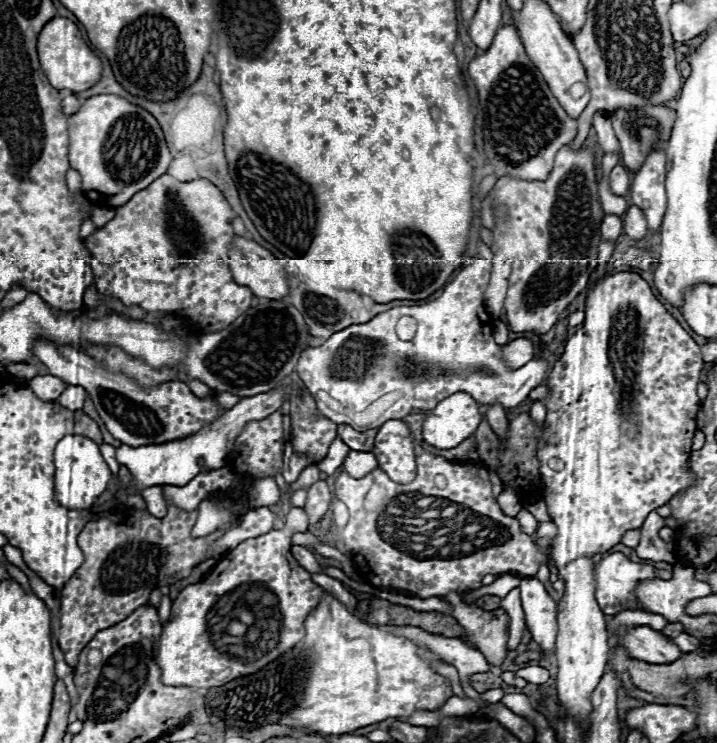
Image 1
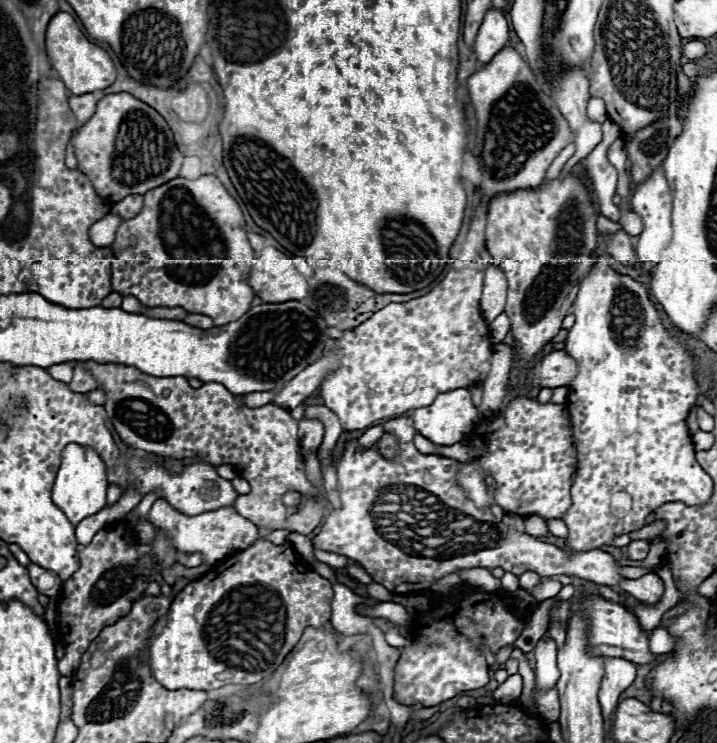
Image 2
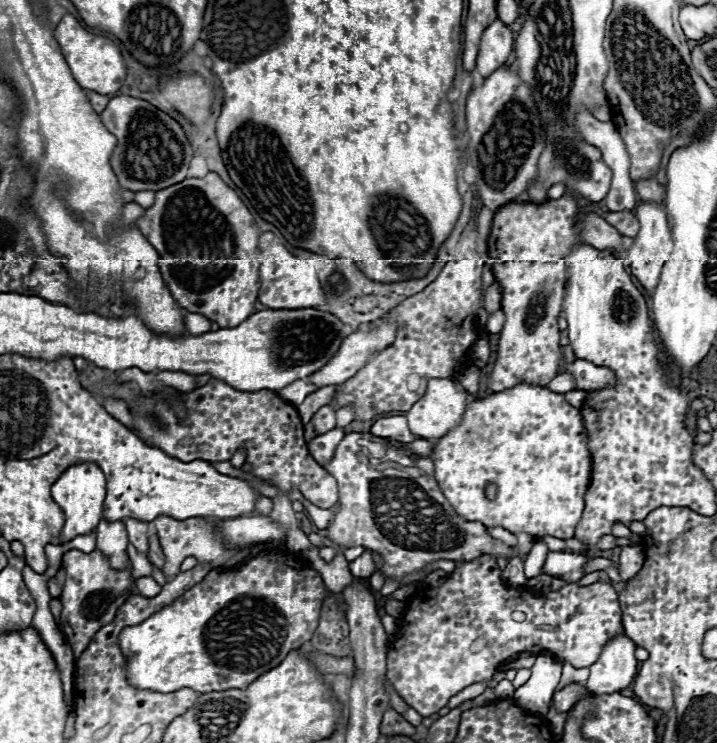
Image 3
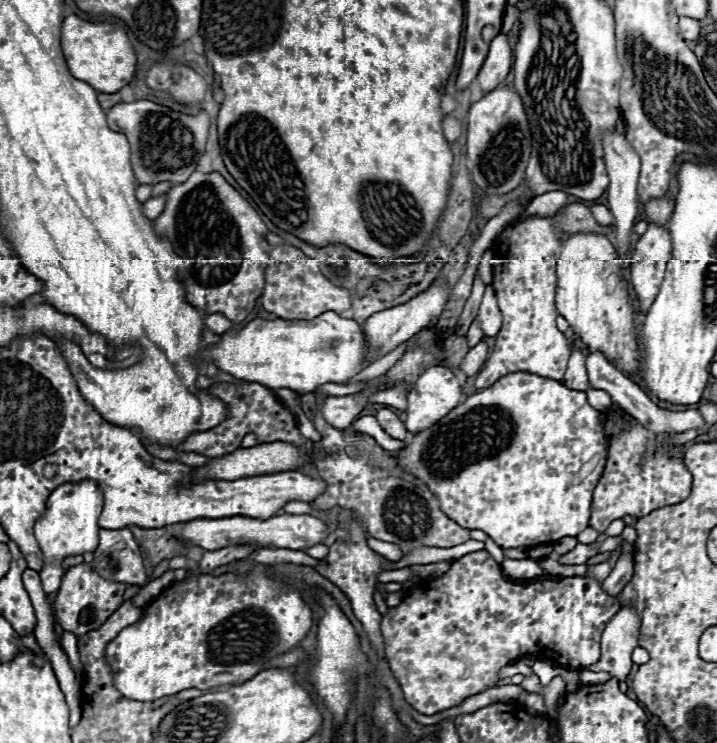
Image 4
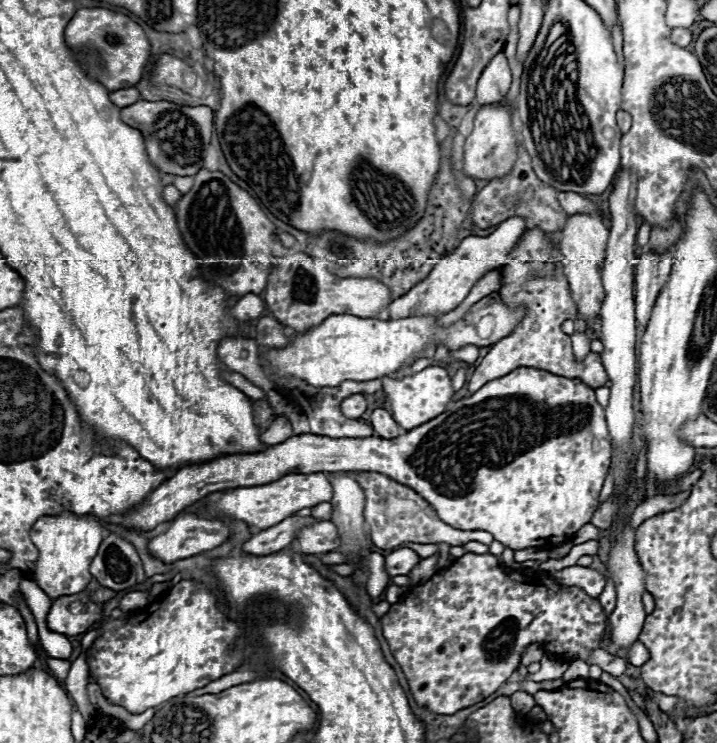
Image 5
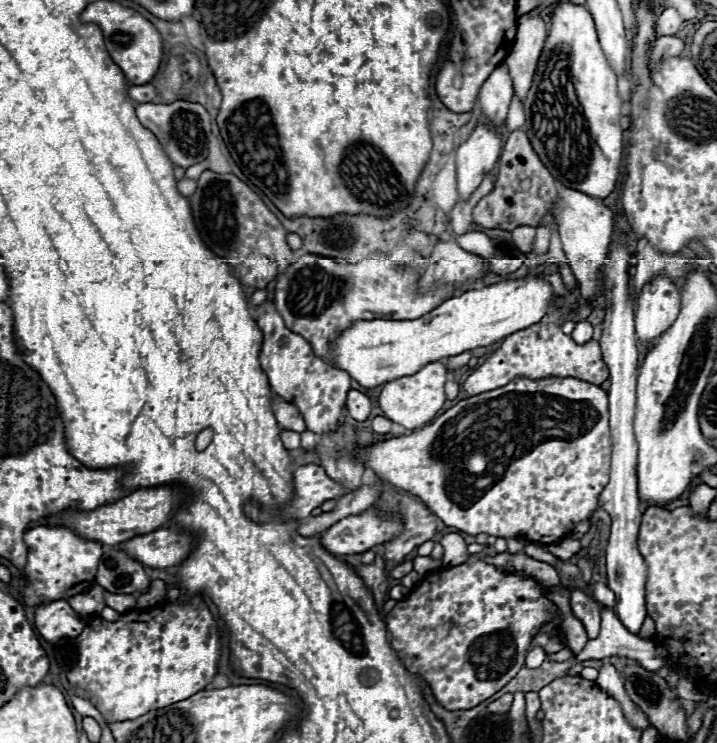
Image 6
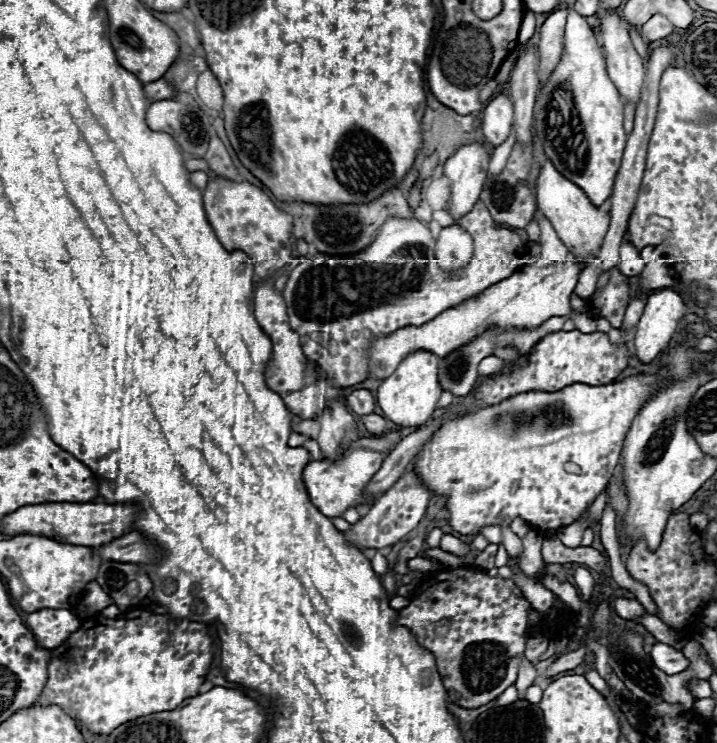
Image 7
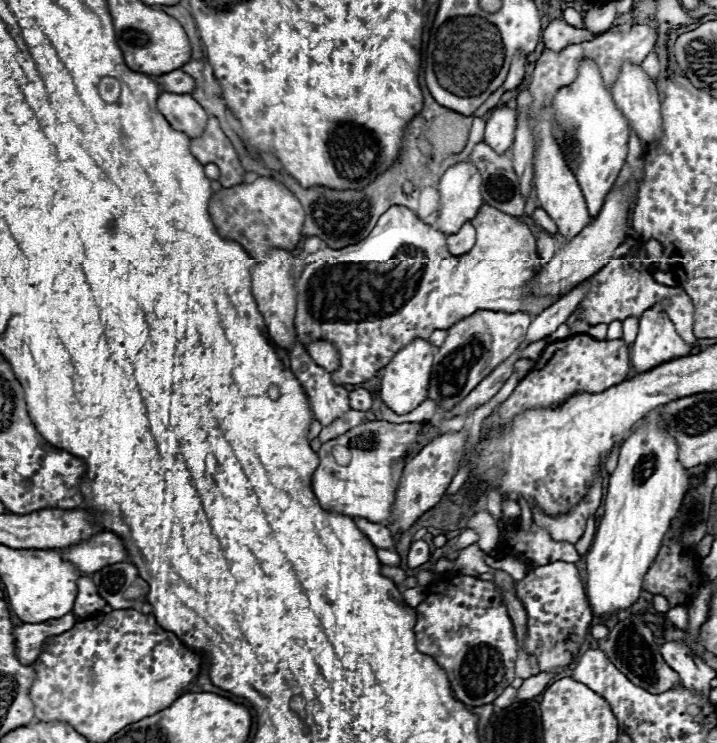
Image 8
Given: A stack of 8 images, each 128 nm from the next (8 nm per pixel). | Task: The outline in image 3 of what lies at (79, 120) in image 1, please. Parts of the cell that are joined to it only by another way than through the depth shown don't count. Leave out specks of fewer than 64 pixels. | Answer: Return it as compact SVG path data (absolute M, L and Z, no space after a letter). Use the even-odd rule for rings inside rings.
M114 96L100 114L100 120L116 136L116 146L110 154L110 166L122 190L158 192L186 178L188 164L192 160L192 146L188 144L184 130L174 118L148 104L146 100Z

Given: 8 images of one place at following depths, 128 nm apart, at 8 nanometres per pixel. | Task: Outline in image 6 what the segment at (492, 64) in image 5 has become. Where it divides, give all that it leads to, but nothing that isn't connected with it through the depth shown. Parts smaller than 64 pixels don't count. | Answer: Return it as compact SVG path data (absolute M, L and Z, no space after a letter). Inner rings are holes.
M498 64L492 74L484 80L478 92L478 100L482 112L492 122L492 126L504 126L512 100L512 78L506 64Z

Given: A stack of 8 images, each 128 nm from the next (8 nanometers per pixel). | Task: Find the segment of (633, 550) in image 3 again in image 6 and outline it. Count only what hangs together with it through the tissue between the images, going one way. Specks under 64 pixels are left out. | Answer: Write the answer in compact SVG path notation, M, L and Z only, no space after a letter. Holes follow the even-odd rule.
M604 606L600 634L596 640L588 640L586 648L578 654L578 660L602 660L610 656L636 660L650 672L656 672L664 666L664 662L668 662L668 654L664 654L664 650L660 650L656 642L630 634L616 618L616 612L610 606Z

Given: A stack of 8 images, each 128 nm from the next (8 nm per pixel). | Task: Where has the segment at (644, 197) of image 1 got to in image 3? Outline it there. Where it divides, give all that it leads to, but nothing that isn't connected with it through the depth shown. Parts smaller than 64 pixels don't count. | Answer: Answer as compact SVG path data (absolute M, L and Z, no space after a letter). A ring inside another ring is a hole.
M638 202L638 206L636 206L634 212L636 212L636 218L640 220L640 232L634 238L632 250L628 252L630 270L640 280L640 284L648 292L652 292L658 286L662 264L670 258L670 254L674 250L674 240L672 240L672 232L670 232L670 226L668 226L664 202L660 202L660 204L656 204L656 202Z

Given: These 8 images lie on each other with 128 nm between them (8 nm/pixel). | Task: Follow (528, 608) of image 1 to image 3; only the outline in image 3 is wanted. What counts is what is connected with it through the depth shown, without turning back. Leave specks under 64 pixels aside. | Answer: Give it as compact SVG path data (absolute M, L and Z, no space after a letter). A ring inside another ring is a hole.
M536 542L536 544L532 546L528 558L524 560L524 574L526 574L526 578L534 578L534 576L540 576L540 574L542 574L542 566L544 566L546 554L548 554L546 544ZM540 652L536 656L536 664L532 666L530 680L514 692L514 702L526 712L546 714L552 694L560 682L560 670L562 664L552 652Z

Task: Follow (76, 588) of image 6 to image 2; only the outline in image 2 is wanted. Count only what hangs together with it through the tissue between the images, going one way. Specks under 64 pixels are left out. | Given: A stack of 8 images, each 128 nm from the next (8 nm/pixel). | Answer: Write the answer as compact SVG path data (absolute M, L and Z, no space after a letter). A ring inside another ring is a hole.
M68 444L62 450L62 464L52 488L52 500L54 504L68 516L68 520L76 526L80 520L86 516L96 514L106 504L106 464L102 458L90 448L90 446L80 446L80 444Z

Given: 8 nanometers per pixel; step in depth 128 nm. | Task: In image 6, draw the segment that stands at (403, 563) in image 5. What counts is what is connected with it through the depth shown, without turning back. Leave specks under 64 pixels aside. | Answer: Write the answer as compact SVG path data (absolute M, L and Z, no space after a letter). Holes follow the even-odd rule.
M430 556L412 558L412 570L416 570L416 572L432 572L438 568L442 568L442 560L432 560Z

